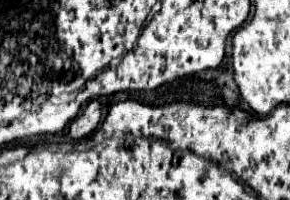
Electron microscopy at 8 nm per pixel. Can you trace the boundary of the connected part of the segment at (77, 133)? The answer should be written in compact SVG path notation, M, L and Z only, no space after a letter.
M89 101L87 107L83 109L81 117L77 117L77 119L71 123L71 127L69 127L71 139L79 141L79 139L87 137L89 133L93 133L93 131L97 129L99 121L101 121L101 103L99 103L99 101Z

